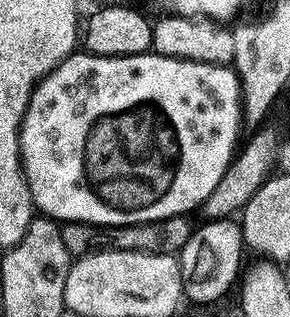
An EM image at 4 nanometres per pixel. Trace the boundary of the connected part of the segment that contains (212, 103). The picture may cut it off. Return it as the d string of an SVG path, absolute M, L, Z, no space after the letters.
M77 51L66 58L34 91L20 128L20 157L24 161L24 174L32 192L32 203L43 216L51 217L57 223L77 221L101 227L141 225L195 214L214 194L235 161L241 144L240 128L243 130L245 125L240 74L235 68L179 61L160 57L154 51L137 57L99 57L87 51Z

